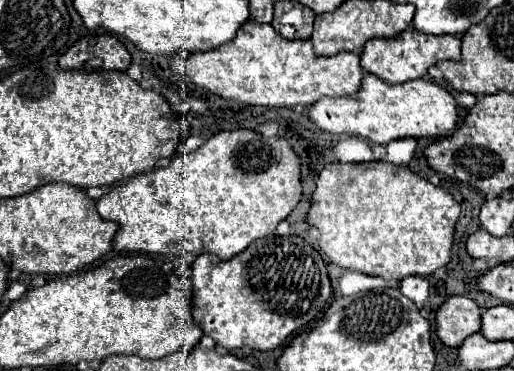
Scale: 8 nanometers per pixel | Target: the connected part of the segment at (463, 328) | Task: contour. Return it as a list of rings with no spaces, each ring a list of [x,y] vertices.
[[[448,297],[436,311],[436,335],[448,347],[458,347],[466,337],[478,333],[478,329],[480,309],[468,297]]]

